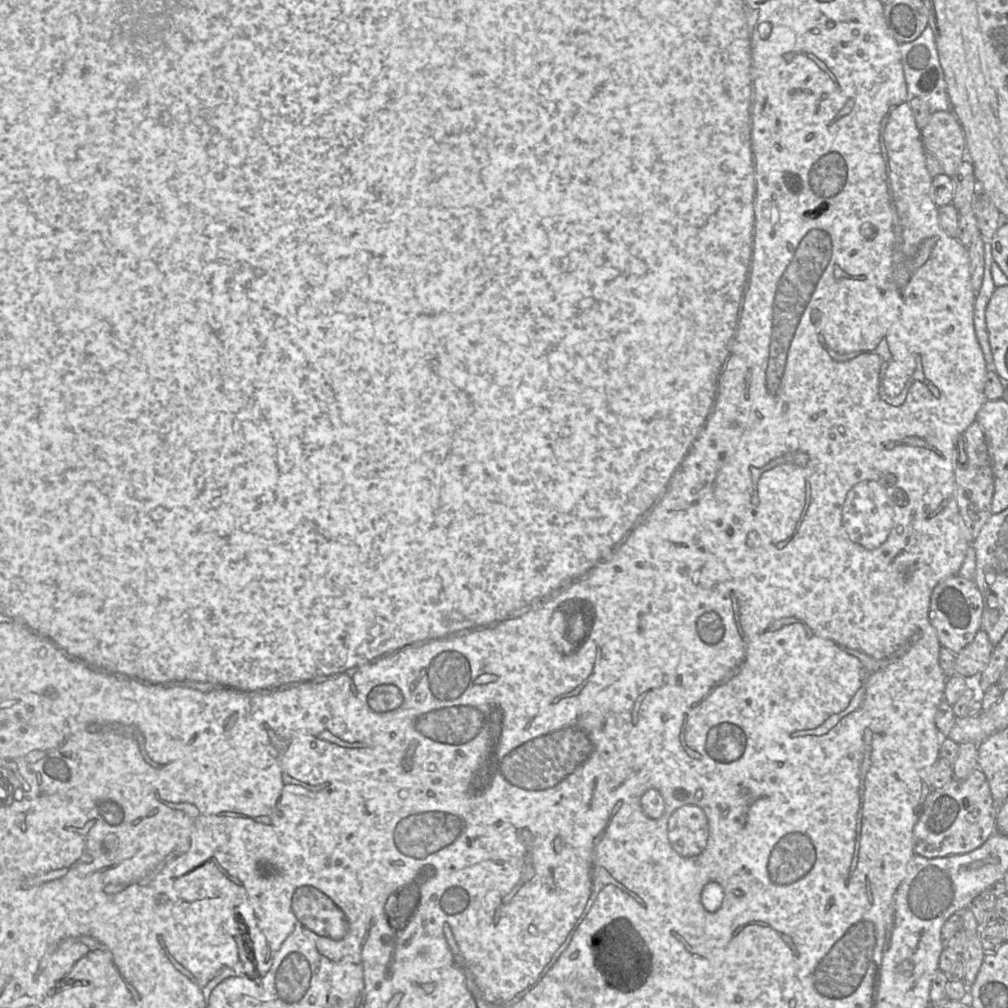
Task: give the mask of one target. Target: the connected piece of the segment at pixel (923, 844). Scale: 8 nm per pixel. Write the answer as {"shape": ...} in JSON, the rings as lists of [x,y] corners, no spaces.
{"shape":[[[979,767],[963,780],[953,777],[942,788],[932,790],[924,802],[913,828],[915,854],[935,858],[975,850],[996,831],[997,811],[987,778]]]}

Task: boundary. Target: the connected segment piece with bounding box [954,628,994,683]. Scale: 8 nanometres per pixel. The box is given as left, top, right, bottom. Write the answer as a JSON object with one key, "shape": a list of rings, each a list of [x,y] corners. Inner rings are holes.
{"shape":[[[981,628],[974,640],[956,654],[954,674],[973,683],[988,665],[993,649],[986,631]]]}

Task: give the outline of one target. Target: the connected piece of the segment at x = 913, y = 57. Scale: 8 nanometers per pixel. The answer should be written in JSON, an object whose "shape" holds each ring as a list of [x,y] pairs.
{"shape":[[[926,26],[921,35],[914,41],[900,43],[899,50],[909,98],[919,97],[924,100],[928,104],[931,113],[951,111],[952,106],[947,93],[947,83],[931,26]]]}

